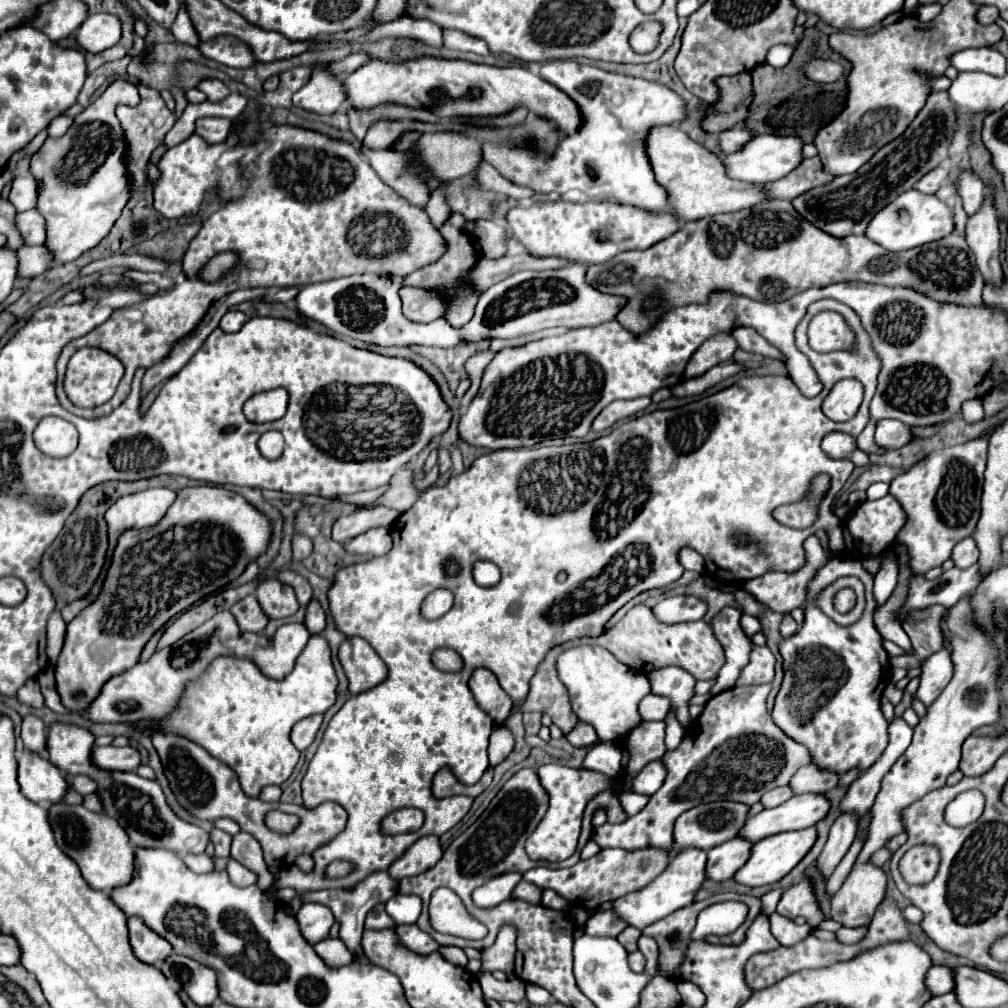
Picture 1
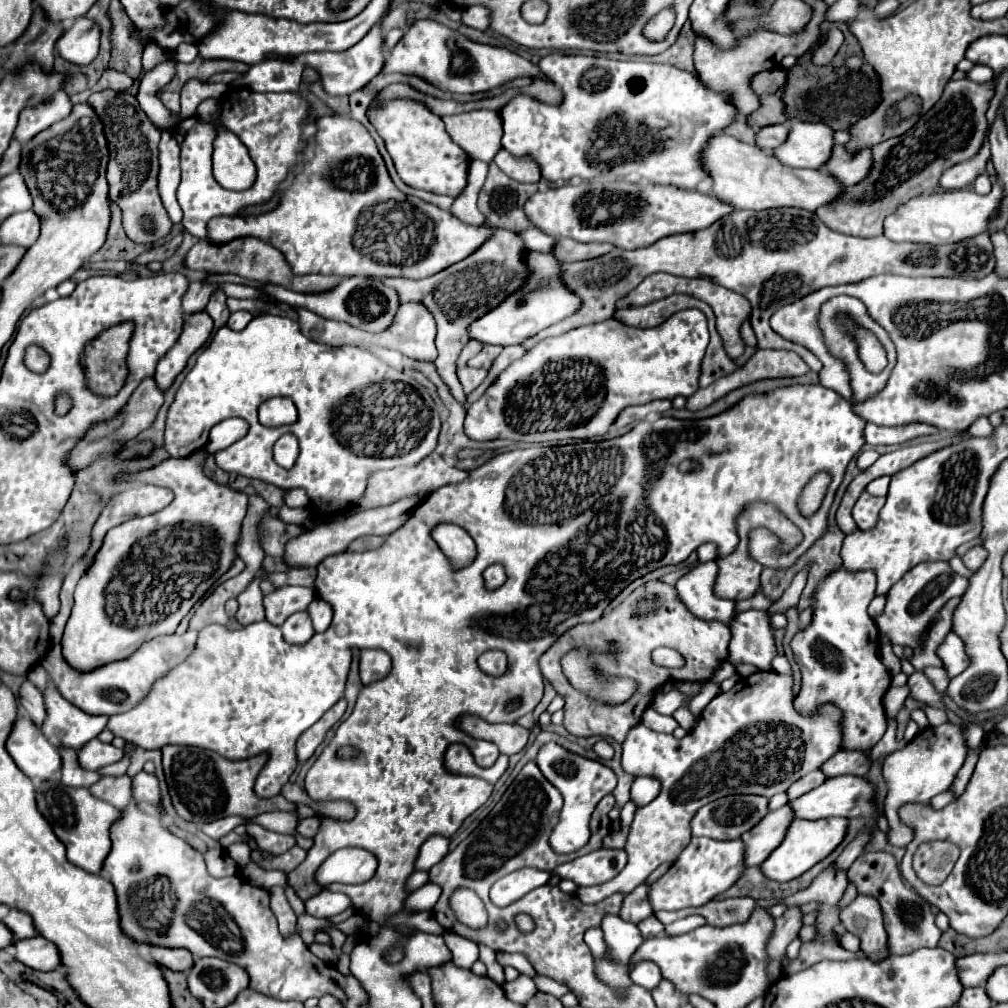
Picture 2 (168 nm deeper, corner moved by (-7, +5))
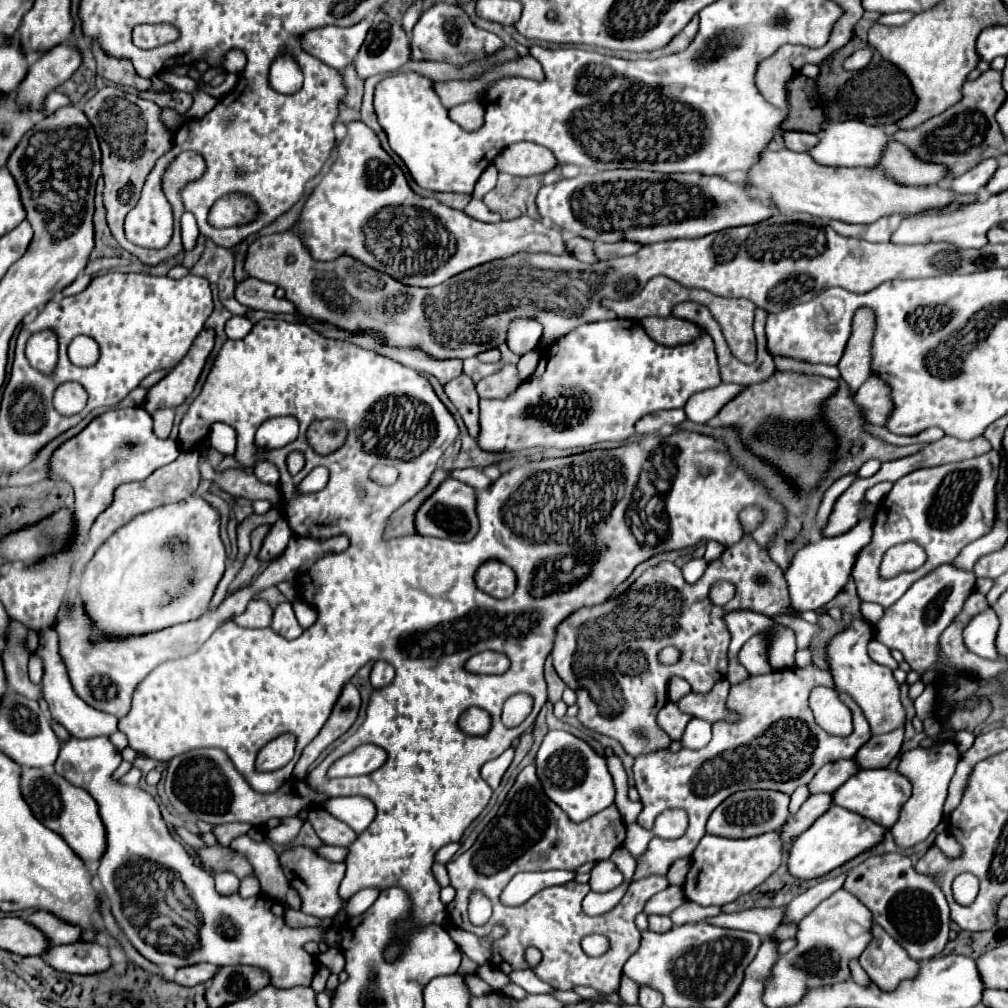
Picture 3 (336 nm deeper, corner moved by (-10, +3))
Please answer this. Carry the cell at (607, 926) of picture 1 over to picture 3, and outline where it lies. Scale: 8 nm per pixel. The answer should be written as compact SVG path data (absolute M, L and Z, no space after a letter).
M670 885L664 891L656 893L644 907L644 913L652 915L670 915L678 905L682 905L686 901L686 897L682 897L682 887Z

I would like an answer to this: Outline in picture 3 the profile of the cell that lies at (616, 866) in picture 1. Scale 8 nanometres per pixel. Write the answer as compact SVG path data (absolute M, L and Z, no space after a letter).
M598 861L596 867L592 869L590 877L590 887L596 893L606 893L616 889L624 881L620 869L612 861Z

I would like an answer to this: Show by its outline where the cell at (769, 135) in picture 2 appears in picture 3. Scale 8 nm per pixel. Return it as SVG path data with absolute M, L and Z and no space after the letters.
M788 131L784 135L784 143L790 151L810 151L818 143L818 137L802 131Z

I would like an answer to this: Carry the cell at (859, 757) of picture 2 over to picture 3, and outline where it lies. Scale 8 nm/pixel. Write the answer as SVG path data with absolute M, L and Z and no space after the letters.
M904 729L890 731L888 735L874 735L862 749L856 753L856 761L860 769L880 769L888 767L890 761L900 753L904 739Z

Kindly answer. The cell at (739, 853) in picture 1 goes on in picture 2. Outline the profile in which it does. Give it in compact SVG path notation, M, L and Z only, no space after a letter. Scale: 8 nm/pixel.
M785 805L777 811L769 811L761 823L741 835L745 845L745 867L761 865L771 855L771 851L779 847L791 819L791 809Z

